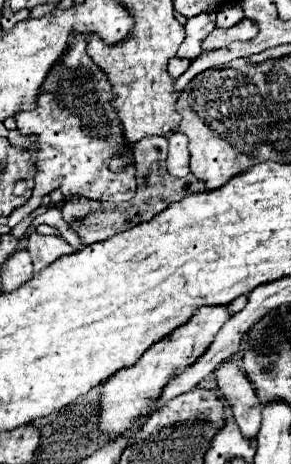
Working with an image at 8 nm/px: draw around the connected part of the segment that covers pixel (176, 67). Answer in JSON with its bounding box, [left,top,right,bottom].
[169,57,191,77]

